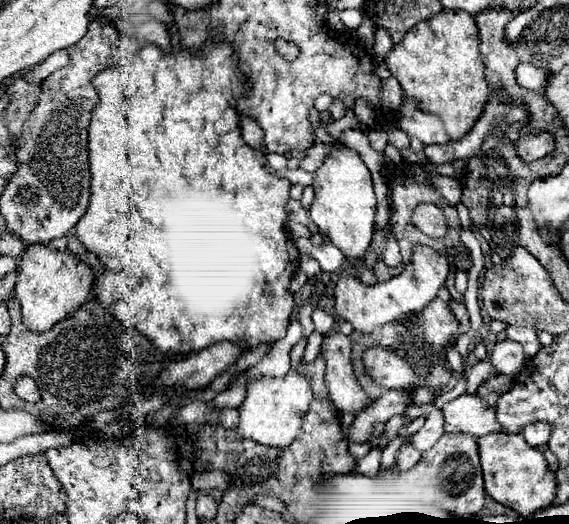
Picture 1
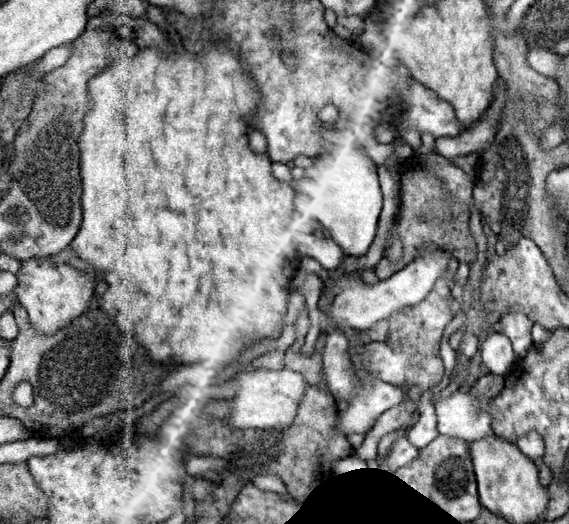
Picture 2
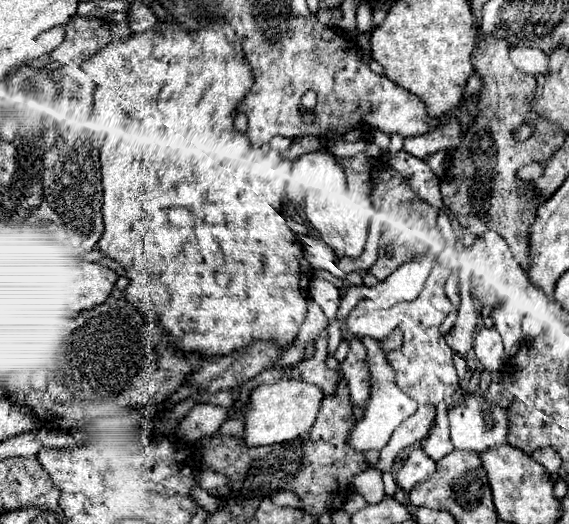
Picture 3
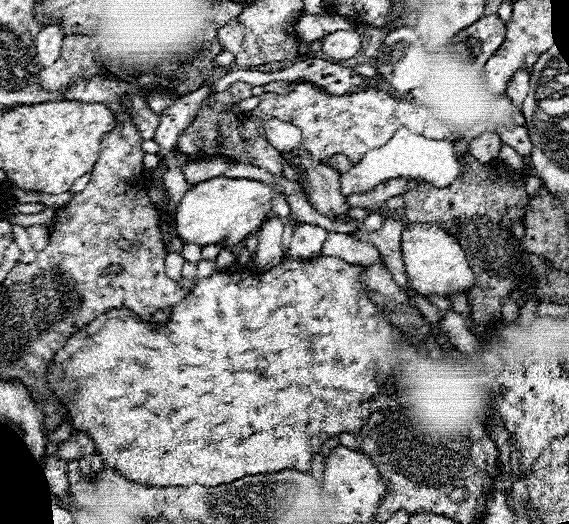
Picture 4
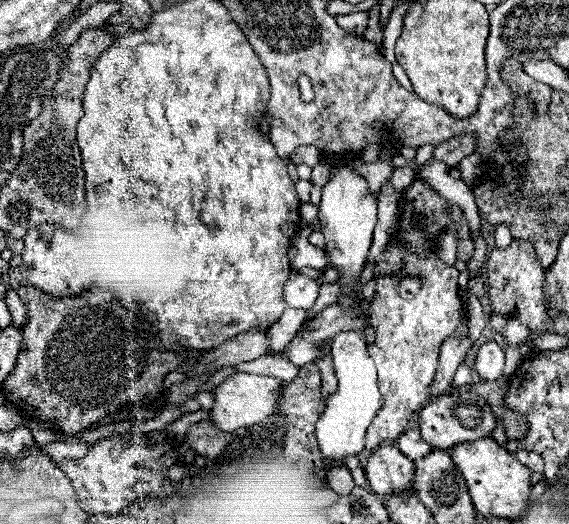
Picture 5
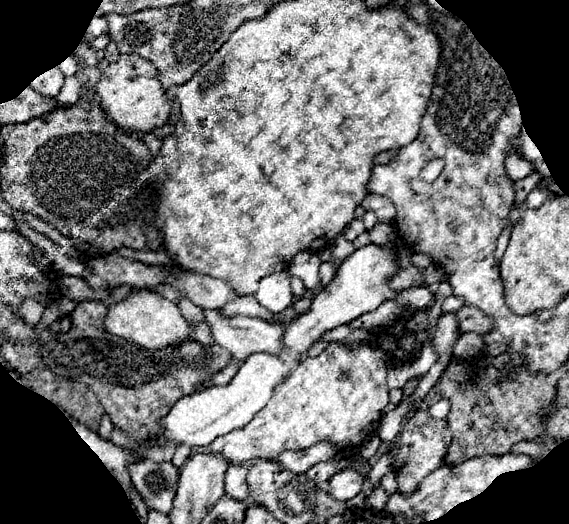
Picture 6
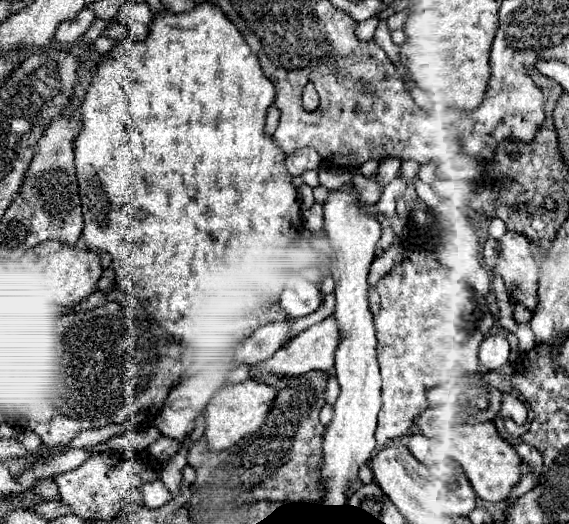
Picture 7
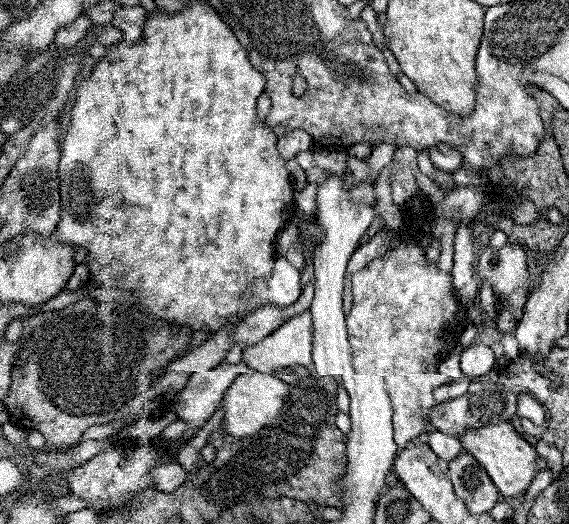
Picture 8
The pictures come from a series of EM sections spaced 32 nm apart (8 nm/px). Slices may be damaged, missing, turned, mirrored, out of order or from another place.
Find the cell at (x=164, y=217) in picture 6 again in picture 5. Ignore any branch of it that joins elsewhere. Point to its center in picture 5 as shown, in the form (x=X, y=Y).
(x=202, y=213)

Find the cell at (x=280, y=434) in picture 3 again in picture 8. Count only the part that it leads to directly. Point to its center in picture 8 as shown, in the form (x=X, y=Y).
(x=254, y=398)

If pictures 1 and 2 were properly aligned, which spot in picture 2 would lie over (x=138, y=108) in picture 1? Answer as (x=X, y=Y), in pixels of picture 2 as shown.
(x=138, y=117)

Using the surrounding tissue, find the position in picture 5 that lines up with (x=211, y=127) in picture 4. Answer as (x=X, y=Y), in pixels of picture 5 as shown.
(x=431, y=216)

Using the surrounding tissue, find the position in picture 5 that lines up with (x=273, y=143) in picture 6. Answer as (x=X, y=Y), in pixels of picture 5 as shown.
(x=192, y=195)

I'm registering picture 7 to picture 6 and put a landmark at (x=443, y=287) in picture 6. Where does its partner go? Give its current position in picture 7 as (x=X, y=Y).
(x=406, y=165)

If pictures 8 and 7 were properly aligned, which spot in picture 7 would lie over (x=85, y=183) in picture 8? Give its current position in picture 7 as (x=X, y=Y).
(x=102, y=189)

